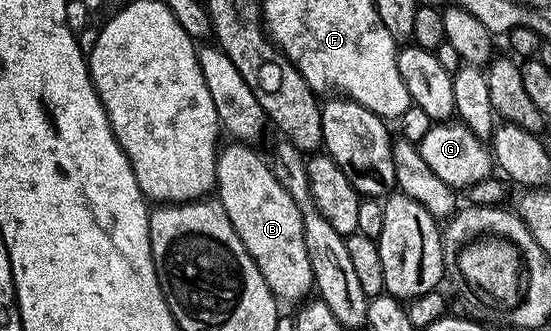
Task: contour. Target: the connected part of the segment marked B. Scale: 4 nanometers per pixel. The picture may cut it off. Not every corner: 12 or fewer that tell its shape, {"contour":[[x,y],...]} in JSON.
{"contour":[[244,142],[216,157],[242,246],[281,301],[314,288],[302,214]]}

